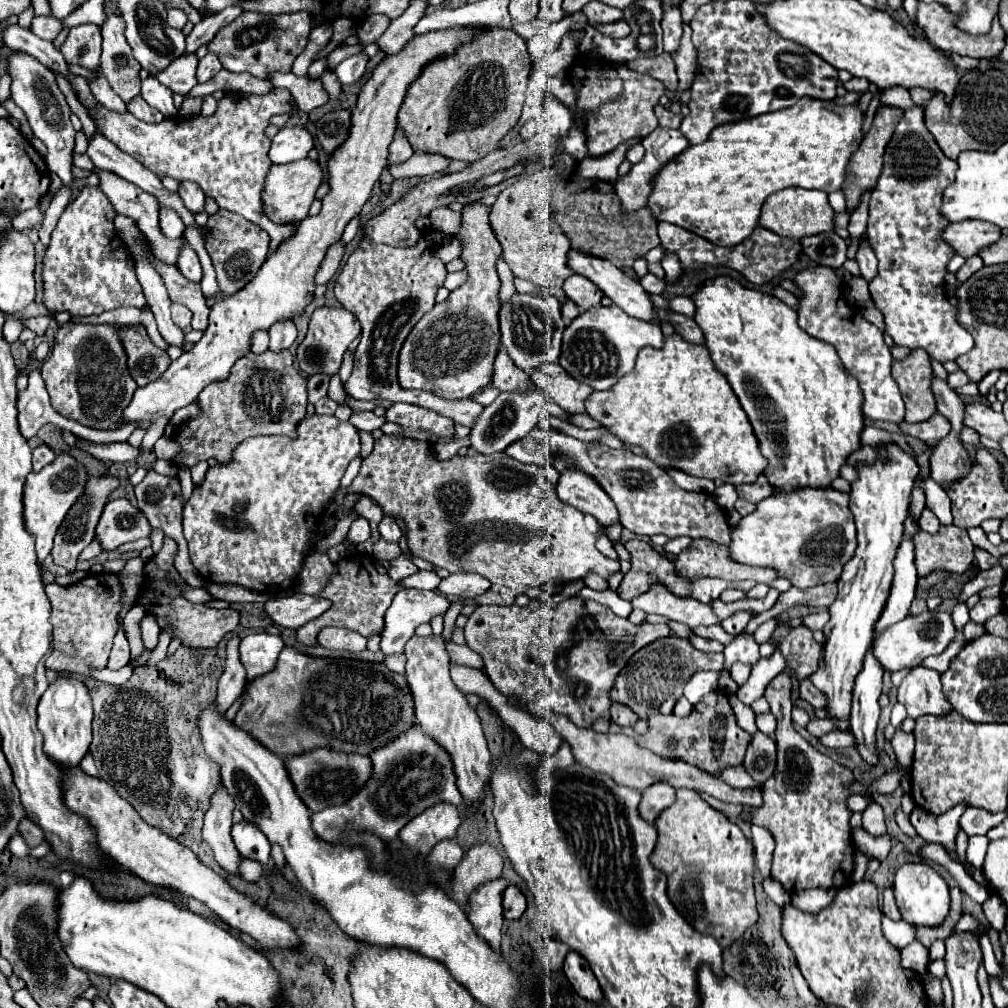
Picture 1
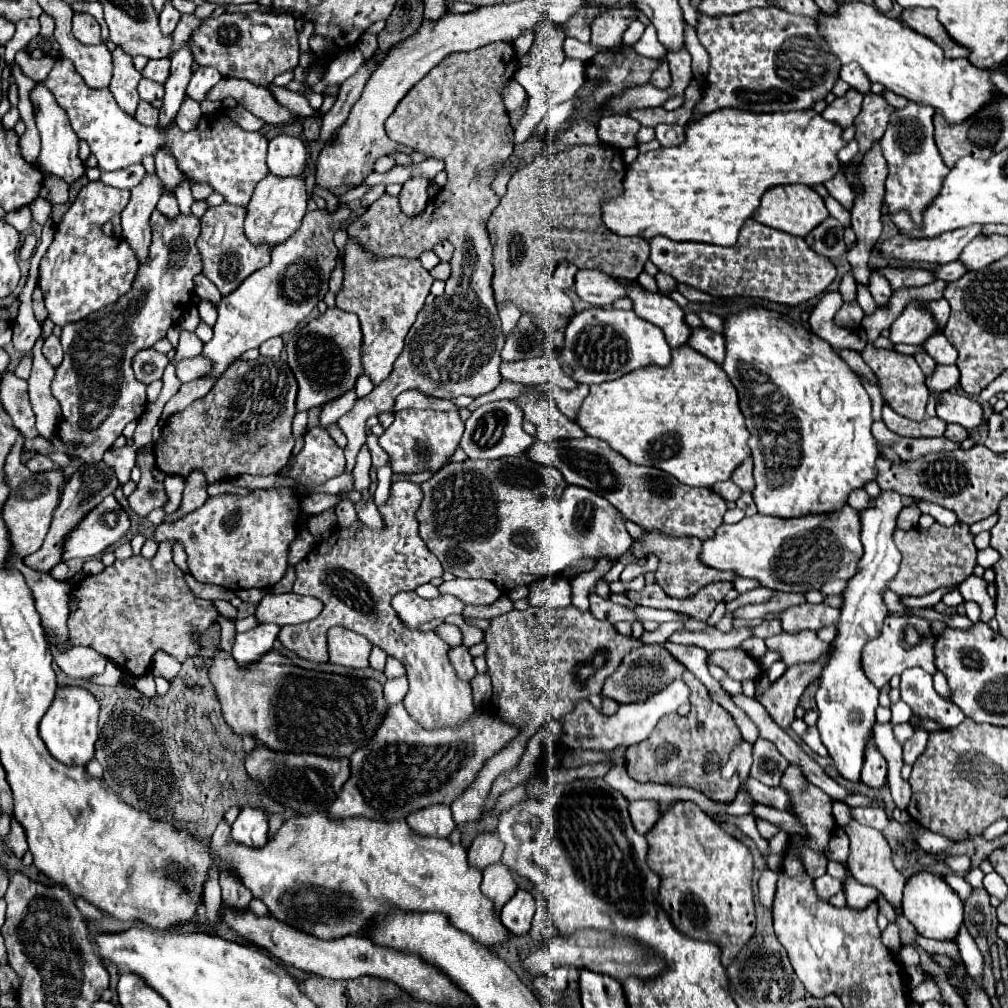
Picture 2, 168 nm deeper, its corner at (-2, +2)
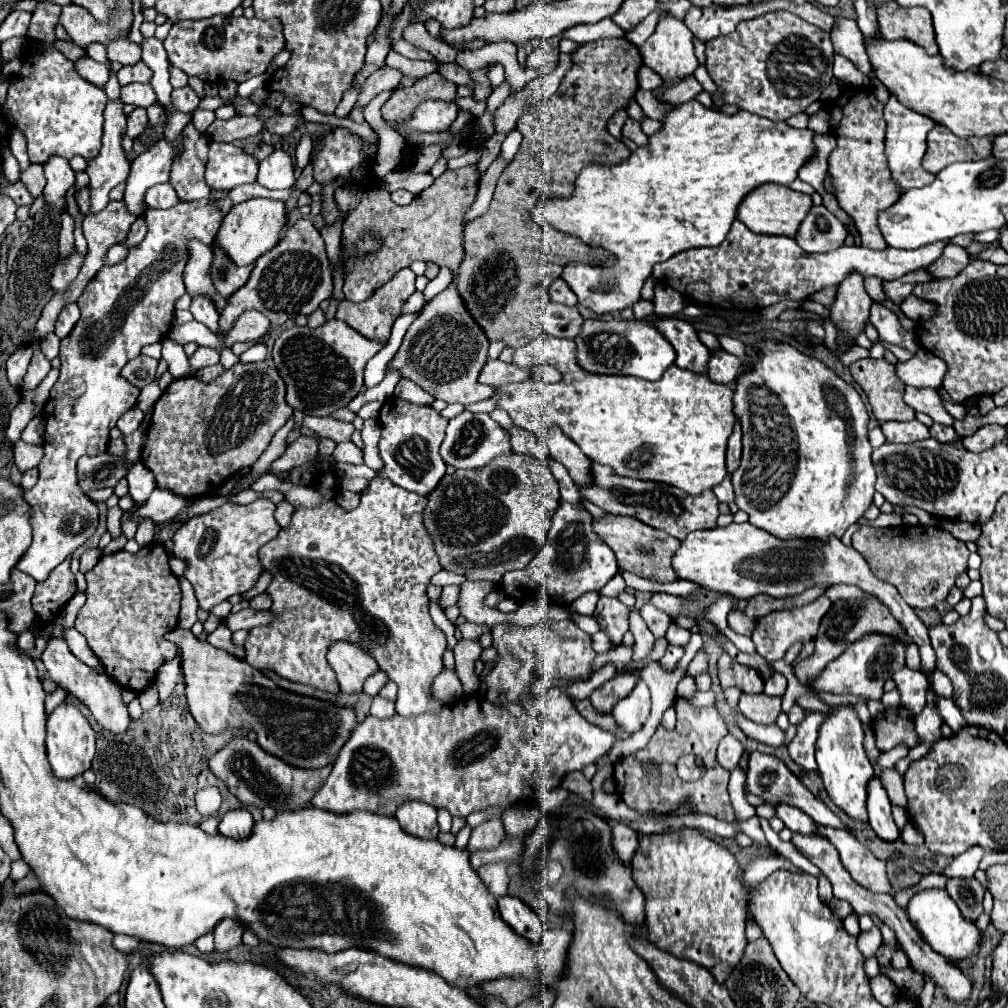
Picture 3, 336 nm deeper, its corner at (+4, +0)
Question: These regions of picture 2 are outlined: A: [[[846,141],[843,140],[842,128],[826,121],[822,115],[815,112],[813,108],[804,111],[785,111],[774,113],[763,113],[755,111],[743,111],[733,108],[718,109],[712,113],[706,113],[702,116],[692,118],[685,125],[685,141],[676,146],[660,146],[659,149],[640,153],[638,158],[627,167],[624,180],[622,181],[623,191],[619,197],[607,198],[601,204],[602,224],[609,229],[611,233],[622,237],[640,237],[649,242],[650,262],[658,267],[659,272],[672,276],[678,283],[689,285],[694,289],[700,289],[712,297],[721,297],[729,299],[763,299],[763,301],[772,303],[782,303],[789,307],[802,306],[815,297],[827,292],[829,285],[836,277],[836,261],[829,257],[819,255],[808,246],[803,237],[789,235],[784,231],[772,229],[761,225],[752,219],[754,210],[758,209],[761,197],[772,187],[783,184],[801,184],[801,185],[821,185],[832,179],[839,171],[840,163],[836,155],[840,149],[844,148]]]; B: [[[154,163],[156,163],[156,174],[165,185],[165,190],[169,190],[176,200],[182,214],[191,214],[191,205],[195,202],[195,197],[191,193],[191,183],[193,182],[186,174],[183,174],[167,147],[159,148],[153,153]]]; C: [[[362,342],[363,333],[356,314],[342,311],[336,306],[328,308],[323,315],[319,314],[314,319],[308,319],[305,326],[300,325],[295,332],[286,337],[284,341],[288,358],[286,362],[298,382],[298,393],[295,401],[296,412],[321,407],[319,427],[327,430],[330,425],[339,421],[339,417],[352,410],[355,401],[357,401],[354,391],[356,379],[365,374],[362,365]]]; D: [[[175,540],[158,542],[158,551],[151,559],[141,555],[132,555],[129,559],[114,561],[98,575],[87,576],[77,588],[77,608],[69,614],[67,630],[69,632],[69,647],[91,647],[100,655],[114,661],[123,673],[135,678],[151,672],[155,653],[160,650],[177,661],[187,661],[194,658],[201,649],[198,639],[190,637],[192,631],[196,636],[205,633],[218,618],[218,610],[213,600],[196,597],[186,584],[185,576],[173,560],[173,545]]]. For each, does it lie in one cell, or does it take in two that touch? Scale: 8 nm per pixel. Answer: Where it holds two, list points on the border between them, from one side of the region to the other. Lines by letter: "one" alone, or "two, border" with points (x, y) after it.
A: two, border (751, 218), (741, 225), (737, 238), (729, 246), (677, 241), (660, 235), (649, 242)
B: two, border (183, 174), (178, 183), (172, 192)
C: two, border (353, 390), (350, 389), (334, 400), (330, 400), (320, 406)
D: one

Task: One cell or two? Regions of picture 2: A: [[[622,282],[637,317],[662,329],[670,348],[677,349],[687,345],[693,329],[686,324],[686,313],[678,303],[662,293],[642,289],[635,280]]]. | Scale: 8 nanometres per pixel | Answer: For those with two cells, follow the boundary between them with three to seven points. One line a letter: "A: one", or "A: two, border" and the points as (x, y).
A: one

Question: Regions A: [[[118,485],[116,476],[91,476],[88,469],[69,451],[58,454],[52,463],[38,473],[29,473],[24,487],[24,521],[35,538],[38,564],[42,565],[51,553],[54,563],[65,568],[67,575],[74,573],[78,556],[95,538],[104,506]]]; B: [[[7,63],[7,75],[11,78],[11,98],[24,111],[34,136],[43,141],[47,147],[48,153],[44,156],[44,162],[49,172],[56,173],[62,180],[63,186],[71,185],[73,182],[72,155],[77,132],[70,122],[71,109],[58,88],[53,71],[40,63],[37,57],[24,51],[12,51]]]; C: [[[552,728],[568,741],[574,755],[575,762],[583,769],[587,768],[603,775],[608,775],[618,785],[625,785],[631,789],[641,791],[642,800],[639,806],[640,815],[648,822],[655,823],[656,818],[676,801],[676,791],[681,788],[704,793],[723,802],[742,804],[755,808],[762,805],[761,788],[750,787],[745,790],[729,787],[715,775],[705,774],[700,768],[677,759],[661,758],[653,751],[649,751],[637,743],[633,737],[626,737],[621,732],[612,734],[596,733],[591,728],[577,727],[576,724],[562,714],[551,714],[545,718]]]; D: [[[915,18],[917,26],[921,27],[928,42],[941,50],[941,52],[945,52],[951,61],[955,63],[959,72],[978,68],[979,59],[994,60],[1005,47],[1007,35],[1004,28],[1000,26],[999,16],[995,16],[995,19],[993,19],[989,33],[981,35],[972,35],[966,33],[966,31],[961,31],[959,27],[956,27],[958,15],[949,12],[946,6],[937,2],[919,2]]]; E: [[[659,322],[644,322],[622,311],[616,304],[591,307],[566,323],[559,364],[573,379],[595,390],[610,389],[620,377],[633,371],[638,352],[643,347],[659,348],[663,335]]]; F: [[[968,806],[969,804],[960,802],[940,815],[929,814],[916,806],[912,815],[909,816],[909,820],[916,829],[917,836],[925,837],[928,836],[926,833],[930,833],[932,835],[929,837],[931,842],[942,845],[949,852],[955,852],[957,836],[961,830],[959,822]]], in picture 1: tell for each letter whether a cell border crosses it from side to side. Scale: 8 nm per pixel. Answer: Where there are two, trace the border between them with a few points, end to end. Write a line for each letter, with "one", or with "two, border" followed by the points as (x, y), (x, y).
A: two, border (91, 476), (85, 483), (84, 491), (60, 523), (53, 539), (51, 552)
B: one
C: two, border (677, 788), (669, 782), (658, 781), (650, 784), (641, 792)
D: two, border (947, 54), (952, 51), (978, 59)
E: one
F: one

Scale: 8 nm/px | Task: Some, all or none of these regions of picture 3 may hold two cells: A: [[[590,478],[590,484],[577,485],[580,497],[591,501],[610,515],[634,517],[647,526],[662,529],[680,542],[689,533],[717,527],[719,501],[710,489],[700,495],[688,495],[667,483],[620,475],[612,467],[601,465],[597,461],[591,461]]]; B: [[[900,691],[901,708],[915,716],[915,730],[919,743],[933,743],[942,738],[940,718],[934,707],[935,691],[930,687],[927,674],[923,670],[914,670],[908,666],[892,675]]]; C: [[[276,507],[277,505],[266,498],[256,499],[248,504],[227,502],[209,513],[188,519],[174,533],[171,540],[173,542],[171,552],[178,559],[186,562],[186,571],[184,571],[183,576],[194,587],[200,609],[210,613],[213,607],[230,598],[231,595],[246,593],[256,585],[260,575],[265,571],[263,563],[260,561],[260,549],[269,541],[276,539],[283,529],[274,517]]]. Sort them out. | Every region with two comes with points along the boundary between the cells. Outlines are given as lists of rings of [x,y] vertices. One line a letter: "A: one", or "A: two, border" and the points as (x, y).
A: one
B: two, border (929, 686), (926, 691), (926, 704), (915, 716)
C: one

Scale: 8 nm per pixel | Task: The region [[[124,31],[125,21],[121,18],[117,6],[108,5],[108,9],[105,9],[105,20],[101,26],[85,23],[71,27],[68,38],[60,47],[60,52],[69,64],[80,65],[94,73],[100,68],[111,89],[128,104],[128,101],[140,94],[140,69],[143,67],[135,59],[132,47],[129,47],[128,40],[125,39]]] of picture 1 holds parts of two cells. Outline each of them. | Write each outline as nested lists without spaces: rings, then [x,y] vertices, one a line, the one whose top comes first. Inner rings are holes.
[[[108,5],[105,20],[101,25],[101,64],[100,69],[116,95],[126,104],[140,94],[140,66],[135,59],[132,47],[124,36],[125,21],[117,6]]]
[[[85,23],[71,27],[68,38],[62,43],[60,52],[72,65],[80,65],[88,71],[97,72],[101,64],[101,26]]]

